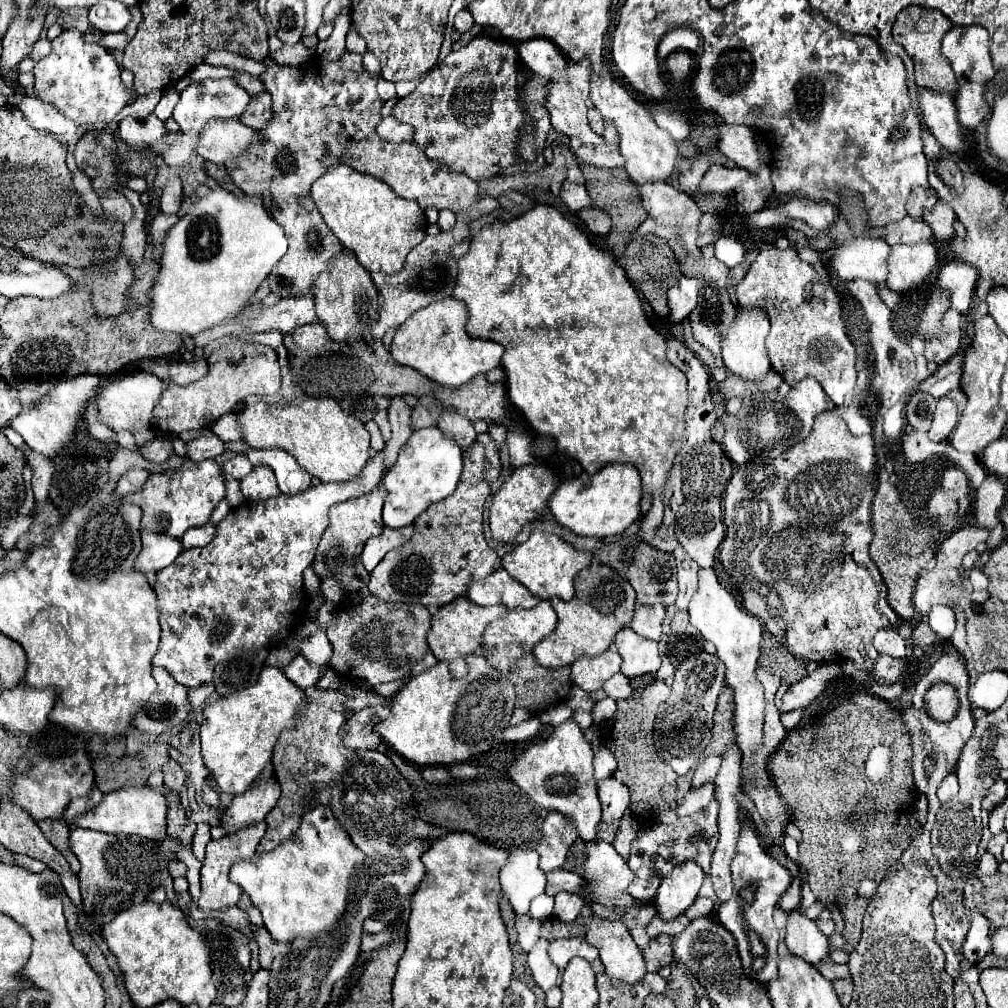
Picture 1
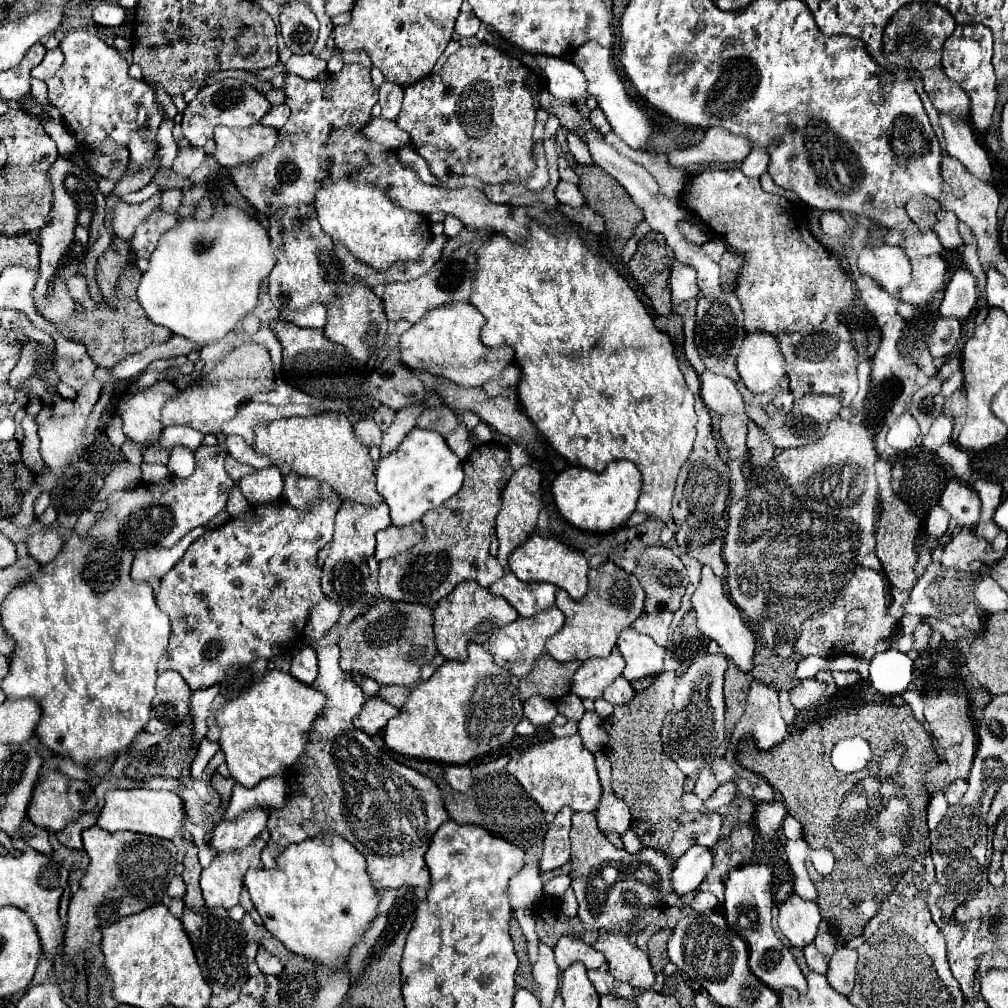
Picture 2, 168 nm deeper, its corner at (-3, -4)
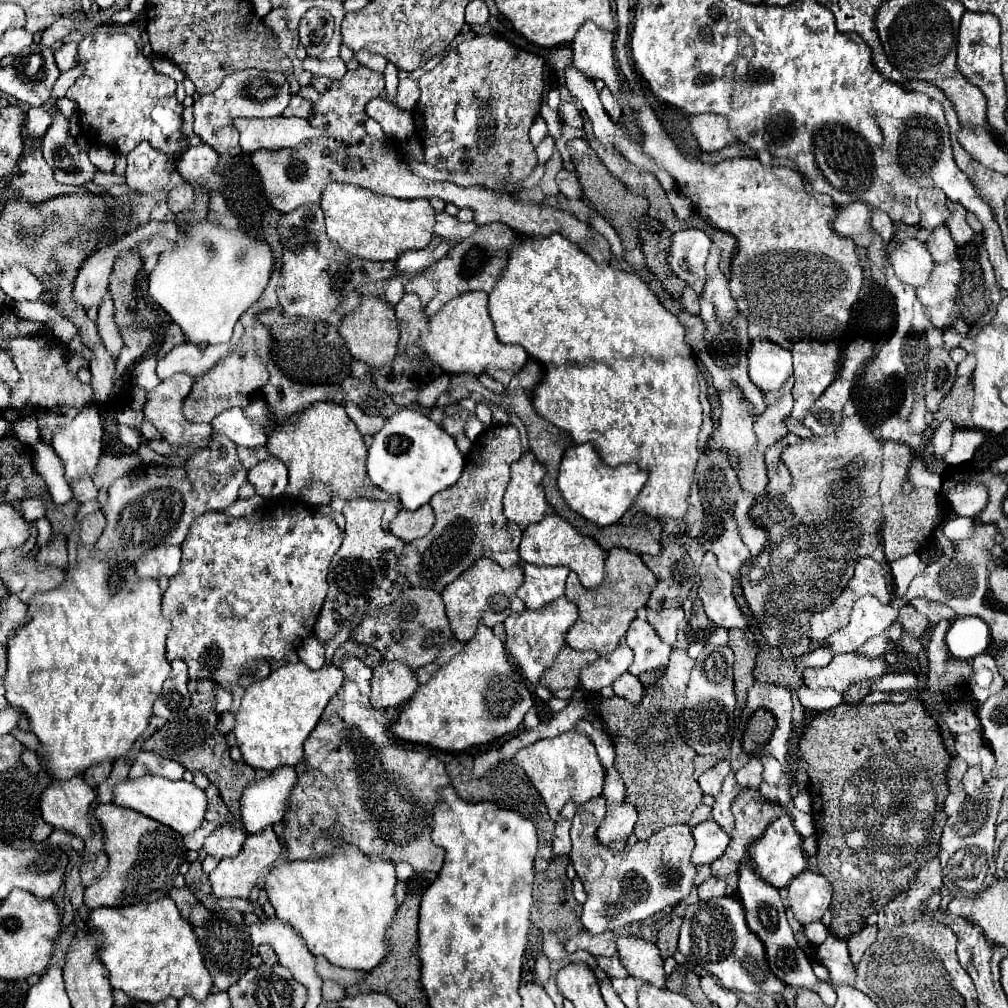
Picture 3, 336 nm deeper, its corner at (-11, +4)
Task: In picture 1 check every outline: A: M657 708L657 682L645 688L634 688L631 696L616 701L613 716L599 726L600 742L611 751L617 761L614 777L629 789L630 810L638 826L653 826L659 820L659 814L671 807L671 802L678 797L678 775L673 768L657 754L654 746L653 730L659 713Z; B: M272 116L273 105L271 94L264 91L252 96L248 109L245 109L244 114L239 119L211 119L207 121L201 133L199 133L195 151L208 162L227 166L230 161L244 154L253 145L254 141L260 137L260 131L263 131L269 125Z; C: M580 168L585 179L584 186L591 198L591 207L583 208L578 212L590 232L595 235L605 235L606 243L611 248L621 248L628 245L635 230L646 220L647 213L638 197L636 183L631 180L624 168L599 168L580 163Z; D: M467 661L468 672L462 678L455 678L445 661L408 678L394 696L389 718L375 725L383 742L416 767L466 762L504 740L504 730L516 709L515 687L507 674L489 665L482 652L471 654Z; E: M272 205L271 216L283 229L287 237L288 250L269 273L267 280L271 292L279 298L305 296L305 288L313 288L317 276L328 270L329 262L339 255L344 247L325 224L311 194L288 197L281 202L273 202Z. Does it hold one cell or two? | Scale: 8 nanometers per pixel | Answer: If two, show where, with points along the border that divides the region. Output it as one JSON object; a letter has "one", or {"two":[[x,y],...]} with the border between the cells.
{"A":"one","B":{"two":[[237,119],[248,125],[259,131]]},"C":{"two":[[591,207],[602,209],[609,216],[611,224],[606,235]]},"D":"one","E":"one"}

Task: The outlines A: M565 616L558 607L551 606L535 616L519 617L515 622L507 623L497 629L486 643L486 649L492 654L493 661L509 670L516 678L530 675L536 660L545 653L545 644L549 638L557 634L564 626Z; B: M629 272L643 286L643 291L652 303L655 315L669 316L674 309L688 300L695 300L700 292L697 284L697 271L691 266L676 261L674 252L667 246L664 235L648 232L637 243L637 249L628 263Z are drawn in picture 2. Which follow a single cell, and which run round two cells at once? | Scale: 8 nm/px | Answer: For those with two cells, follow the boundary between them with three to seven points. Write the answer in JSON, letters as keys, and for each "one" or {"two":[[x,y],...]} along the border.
{"A":"one","B":{"two":[[675,259],[672,263],[668,279],[670,302],[673,309]]}}

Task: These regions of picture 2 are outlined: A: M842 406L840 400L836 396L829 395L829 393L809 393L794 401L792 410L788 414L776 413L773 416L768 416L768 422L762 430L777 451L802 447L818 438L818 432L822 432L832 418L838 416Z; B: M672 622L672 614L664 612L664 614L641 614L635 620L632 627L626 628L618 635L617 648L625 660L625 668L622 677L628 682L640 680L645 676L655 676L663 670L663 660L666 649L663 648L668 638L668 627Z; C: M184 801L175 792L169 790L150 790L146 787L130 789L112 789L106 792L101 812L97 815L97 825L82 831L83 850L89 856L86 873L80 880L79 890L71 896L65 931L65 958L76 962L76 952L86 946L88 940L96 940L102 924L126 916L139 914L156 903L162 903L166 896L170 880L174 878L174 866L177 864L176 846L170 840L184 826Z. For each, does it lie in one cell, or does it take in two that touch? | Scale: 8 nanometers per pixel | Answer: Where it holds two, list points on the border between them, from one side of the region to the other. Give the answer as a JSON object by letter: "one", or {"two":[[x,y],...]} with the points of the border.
{"A":"one","B":{"two":[[632,626],[641,633],[649,635],[661,647]]},"C":{"two":[[97,826],[112,833],[116,831],[132,831],[145,835],[156,835],[169,840]]}}

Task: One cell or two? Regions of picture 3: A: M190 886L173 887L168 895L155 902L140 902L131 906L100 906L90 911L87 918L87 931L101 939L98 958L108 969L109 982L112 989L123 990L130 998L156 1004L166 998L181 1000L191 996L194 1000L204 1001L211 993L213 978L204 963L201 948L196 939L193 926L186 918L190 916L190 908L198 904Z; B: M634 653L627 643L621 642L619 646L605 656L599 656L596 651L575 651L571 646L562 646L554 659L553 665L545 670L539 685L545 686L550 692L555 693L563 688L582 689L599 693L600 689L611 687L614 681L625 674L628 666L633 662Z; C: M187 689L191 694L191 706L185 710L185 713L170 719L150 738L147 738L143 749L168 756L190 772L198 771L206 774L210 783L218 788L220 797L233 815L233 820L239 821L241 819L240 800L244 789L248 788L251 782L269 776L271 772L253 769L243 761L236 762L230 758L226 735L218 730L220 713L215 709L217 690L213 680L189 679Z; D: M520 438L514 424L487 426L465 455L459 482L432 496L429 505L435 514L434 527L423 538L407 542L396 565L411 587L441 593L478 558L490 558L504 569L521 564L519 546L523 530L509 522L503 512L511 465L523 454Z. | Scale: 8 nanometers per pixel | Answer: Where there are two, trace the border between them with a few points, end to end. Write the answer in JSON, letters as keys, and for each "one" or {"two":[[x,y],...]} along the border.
{"A":{"two":[[169,895],[178,911],[185,918]]},"B":{"two":[[599,656],[579,672],[578,685],[580,687]]},"C":"one","D":"one"}

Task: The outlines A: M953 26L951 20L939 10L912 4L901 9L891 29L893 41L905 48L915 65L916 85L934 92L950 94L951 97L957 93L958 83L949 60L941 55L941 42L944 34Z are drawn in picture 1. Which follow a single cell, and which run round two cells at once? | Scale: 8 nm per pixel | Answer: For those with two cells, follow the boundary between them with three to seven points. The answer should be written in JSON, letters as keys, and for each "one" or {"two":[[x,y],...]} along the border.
{"A":"one"}

